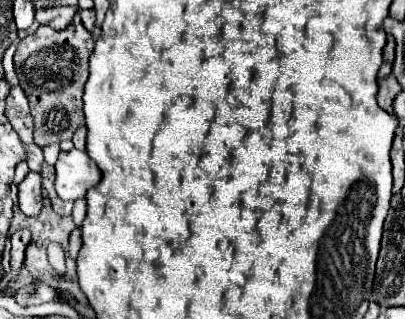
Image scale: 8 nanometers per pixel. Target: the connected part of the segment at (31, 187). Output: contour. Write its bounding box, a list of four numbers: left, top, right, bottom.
[19,171,41,217]

